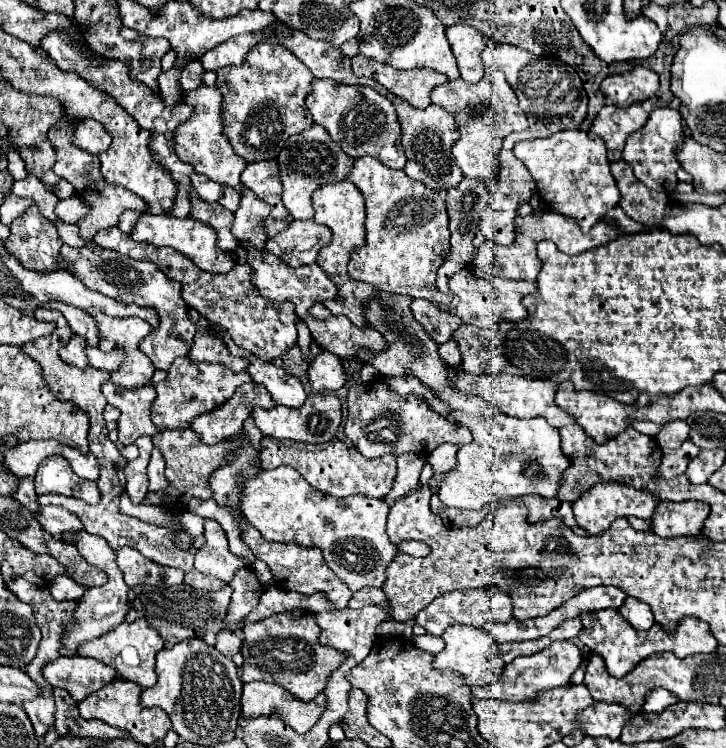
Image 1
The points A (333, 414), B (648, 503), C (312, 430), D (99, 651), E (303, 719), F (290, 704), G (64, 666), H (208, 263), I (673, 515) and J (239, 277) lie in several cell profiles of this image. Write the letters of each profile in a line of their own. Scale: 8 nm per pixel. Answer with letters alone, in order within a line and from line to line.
A C
B
D
E F
G
H
I
J

